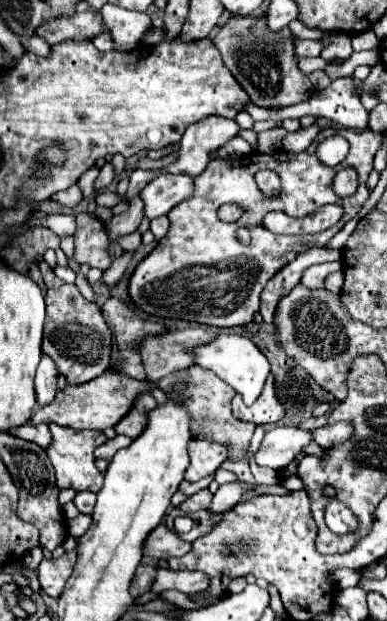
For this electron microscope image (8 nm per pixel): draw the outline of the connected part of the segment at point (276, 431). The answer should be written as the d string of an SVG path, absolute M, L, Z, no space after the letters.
M273 427L265 433L261 447L255 453L255 463L275 471L285 469L295 455L301 453L301 447L311 441L311 431L303 431L299 427Z

